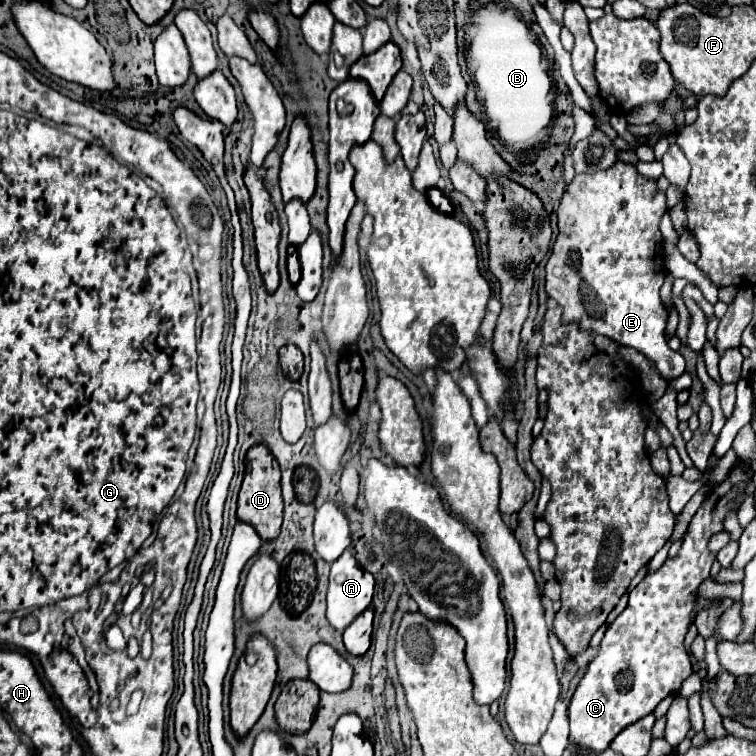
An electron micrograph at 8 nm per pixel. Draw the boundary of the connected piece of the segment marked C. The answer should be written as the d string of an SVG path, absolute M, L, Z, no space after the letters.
M738 460L690 520L680 552L658 570L648 572L628 594L626 610L608 626L596 658L588 664L588 672L570 700L570 742L598 754L604 752L626 726L654 712L666 696L678 694L680 684L694 672L684 648L684 636L700 610L722 602L722 596L698 596L698 588L710 576L710 566L716 560L716 554L708 550L708 540L724 530L726 514L746 492L752 476L752 466Z

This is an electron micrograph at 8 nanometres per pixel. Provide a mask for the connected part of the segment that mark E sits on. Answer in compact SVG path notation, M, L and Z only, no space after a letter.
M618 160L608 170L594 174L576 174L574 180L566 186L566 192L560 200L560 232L546 262L546 292L562 306L562 318L566 322L578 322L580 330L592 330L616 340L622 346L640 350L648 360L656 364L666 380L674 380L686 370L686 360L682 354L668 348L664 336L668 312L660 300L660 286L664 284L666 270L662 234L658 224L666 210L666 194L658 188L656 180L642 176L636 166Z

